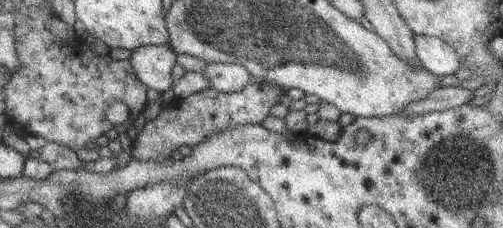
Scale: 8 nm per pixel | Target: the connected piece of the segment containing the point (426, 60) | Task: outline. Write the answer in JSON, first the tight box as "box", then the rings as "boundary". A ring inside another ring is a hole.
{"box":[415,34,460,76],"boundary":[[[415,34],[415,51],[423,66],[436,76],[454,74],[460,58],[455,50],[440,38]]]}

